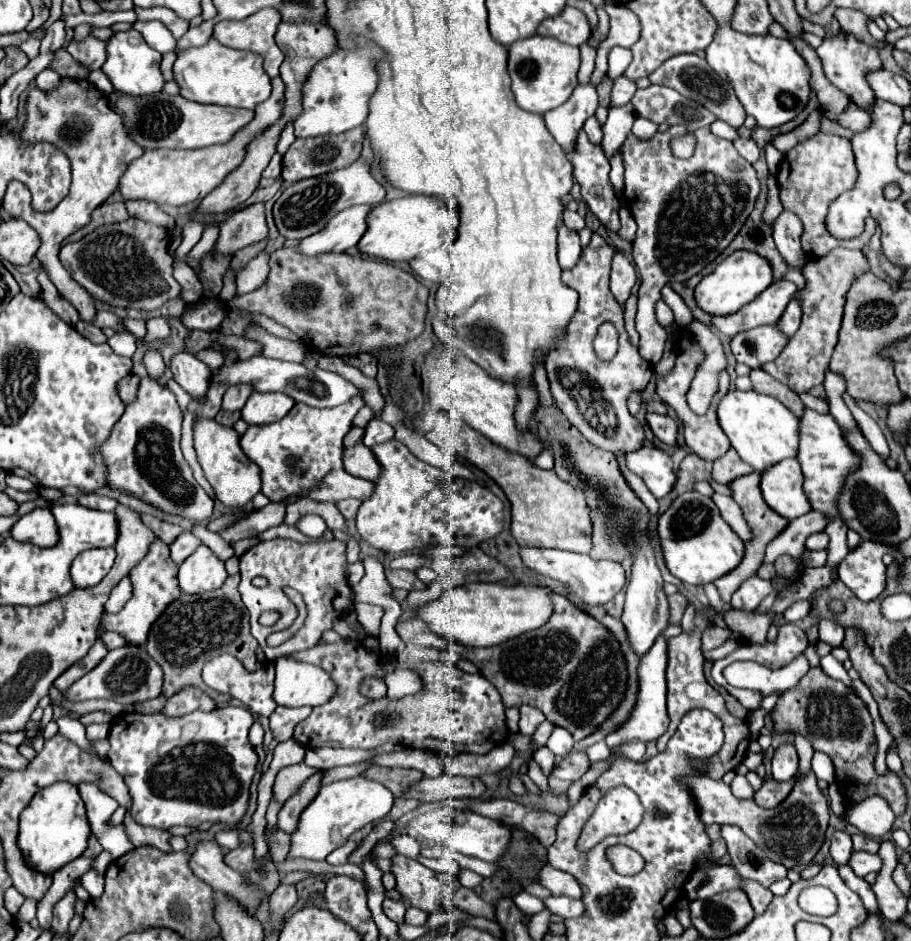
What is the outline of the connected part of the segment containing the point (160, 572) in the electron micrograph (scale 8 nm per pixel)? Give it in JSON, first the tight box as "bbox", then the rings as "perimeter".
{"bbox":[99,538,181,646],"perimeter":[[[155,538],[149,546],[149,552],[145,556],[145,560],[141,560],[131,572],[129,578],[133,582],[133,596],[131,600],[125,604],[125,608],[119,614],[109,614],[103,612],[101,616],[101,624],[99,624],[99,632],[117,632],[121,634],[127,644],[133,646],[143,646],[147,642],[151,624],[165,612],[165,608],[177,600],[181,596],[179,584],[177,584],[177,564],[171,560],[169,556],[169,546]]]}

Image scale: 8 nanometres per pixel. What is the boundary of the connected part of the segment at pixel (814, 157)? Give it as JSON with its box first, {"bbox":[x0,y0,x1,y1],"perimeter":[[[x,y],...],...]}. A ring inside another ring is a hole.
{"bbox":[777,134,859,260],"perimeter":[[[815,134],[809,140],[797,144],[791,148],[777,170],[777,184],[779,184],[779,198],[785,210],[793,212],[799,216],[803,222],[803,234],[801,234],[801,246],[803,252],[817,260],[821,256],[827,256],[833,248],[845,246],[855,250],[859,244],[857,242],[841,242],[829,232],[825,232],[825,216],[827,208],[837,198],[841,192],[853,188],[857,178],[857,168],[855,168],[855,158],[851,150],[851,142],[841,136],[831,136],[831,134]]]}

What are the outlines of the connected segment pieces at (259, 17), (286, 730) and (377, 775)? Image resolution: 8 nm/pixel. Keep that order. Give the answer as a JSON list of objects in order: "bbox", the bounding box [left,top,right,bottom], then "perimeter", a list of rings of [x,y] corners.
[{"bbox":[213,8,283,78],"perimeter":[[[263,8],[245,20],[223,20],[215,26],[213,38],[223,46],[261,54],[265,60],[265,72],[275,78],[283,62],[283,52],[275,44],[275,32],[281,22],[281,14],[273,8]]]},{"bbox":[269,706,311,742],"perimeter":[[[277,706],[275,712],[273,712],[273,716],[269,718],[273,736],[275,736],[279,742],[293,738],[295,726],[297,726],[301,720],[305,720],[309,714],[311,714],[311,706],[301,706],[301,708]]]},{"bbox":[365,768,423,798],"perimeter":[[[369,768],[365,772],[367,778],[371,780],[381,780],[381,778],[389,778],[389,782],[381,782],[385,786],[389,786],[389,790],[393,792],[394,797],[401,798],[405,796],[405,792],[409,790],[409,786],[415,784],[423,778],[423,773],[412,768]]]}]

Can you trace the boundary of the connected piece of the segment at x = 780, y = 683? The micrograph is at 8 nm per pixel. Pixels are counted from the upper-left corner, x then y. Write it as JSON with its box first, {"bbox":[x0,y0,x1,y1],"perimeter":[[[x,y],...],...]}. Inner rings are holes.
{"bbox":[723,654,809,696],"perimeter":[[[801,654],[797,656],[797,660],[793,660],[791,664],[779,670],[769,670],[767,666],[761,666],[757,662],[733,662],[725,668],[723,674],[731,686],[749,688],[759,692],[761,696],[769,696],[775,692],[783,694],[795,688],[799,680],[807,674],[807,670],[809,670],[809,662]]]}

